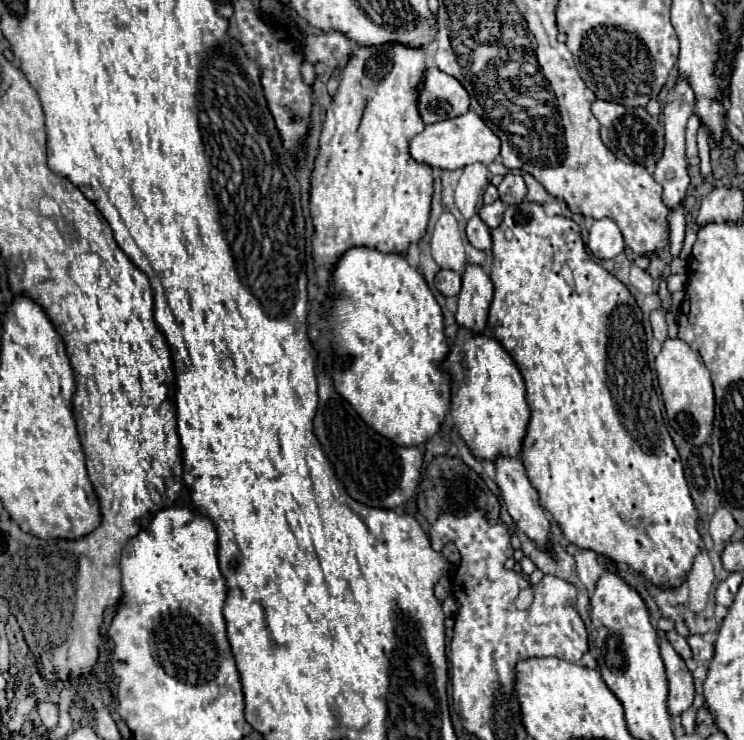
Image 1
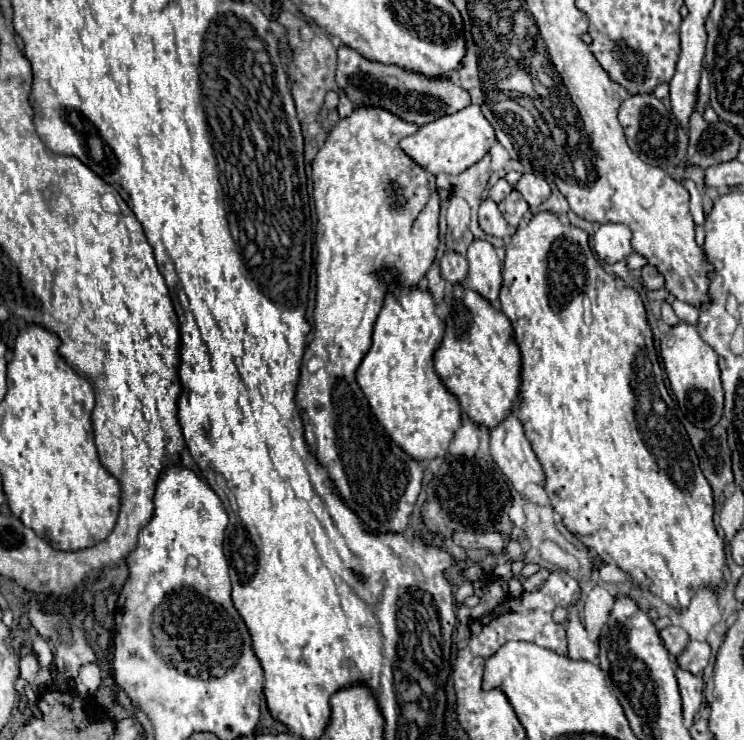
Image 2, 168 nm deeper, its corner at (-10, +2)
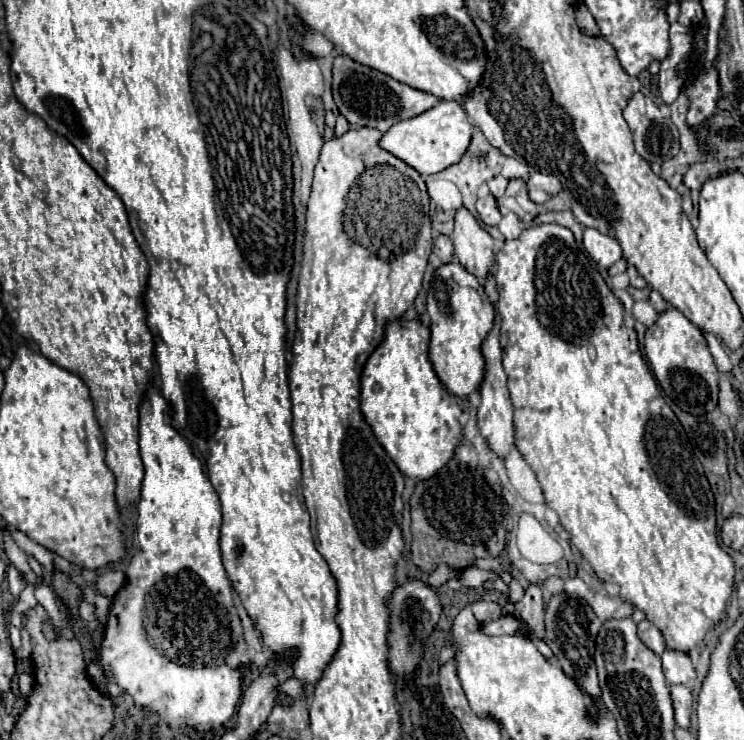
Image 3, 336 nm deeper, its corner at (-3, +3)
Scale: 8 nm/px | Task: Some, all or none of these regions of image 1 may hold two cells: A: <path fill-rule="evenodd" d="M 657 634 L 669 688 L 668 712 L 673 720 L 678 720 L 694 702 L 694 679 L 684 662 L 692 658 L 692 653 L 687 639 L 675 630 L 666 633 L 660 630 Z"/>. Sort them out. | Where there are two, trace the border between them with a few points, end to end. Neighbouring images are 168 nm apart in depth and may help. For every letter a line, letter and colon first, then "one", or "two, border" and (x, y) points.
A: two, border (665, 633), (666, 641), (684, 660)

